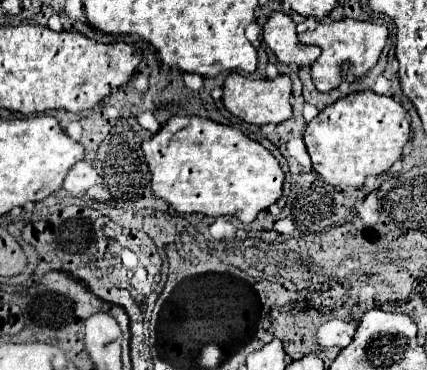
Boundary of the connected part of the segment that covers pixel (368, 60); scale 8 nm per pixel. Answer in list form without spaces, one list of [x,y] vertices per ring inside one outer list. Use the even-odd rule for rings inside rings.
[[[344,17],[336,23],[320,23],[314,31],[300,33],[298,39],[300,43],[318,45],[322,49],[322,55],[316,59],[316,65],[312,65],[312,79],[318,91],[332,91],[344,81],[352,83],[354,79],[364,77],[378,63],[378,57],[388,39],[388,29],[386,25]]]

